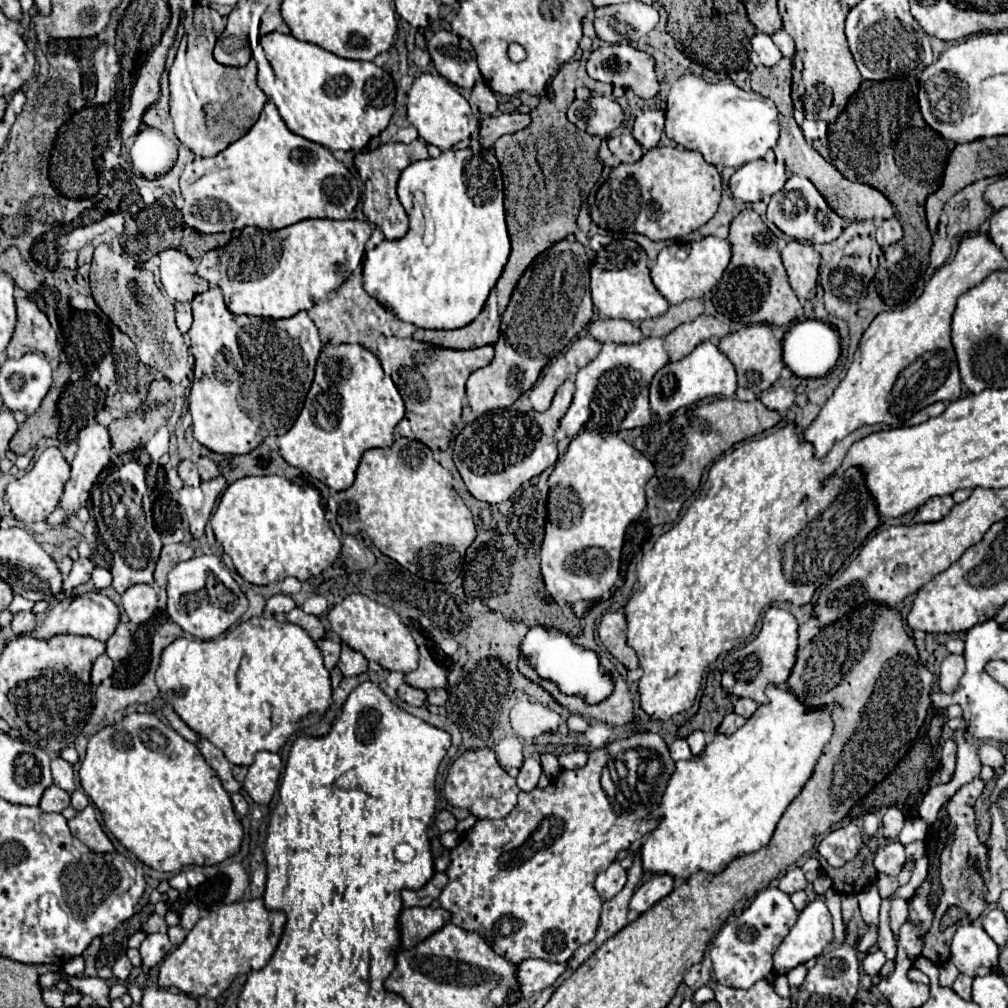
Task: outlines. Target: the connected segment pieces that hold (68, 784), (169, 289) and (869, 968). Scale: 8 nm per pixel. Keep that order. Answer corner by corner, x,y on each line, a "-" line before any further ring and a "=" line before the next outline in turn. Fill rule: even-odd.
60,756
52,760
52,778
58,788
62,788
66,792
74,792
74,788
76,788
74,786
74,768
=
180,250
160,252
160,280
166,294
178,302
192,302
196,294
208,290
208,282
196,274
194,262
=
874,952
874,954
868,954
868,956
864,958
862,968
864,968
866,974
870,974
870,976
878,976
878,974
880,974
880,968
884,966
884,962
886,962
884,954
882,954
882,952

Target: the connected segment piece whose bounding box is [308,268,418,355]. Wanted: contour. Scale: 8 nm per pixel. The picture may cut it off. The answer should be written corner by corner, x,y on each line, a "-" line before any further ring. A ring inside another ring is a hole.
354,270
342,286
338,286
326,300
318,302
314,308
308,310
308,316
316,324
320,332
322,344
360,344
372,354
377,354
377,338
382,334
382,320
384,320
384,334
394,334
398,338
412,337
418,330
414,324
404,324
392,310
382,306
376,298
372,298
362,286
362,270

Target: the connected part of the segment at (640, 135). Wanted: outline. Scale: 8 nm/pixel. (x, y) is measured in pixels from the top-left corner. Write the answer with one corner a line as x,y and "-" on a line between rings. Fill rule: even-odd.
648,110
636,116
632,136
644,150
650,150
658,144
664,130
664,112
662,110

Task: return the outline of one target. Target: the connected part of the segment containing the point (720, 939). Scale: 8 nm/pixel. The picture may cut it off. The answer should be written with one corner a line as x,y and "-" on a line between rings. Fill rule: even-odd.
778,888
762,890
754,902
732,922
724,924
722,930
710,944
712,970
720,984
730,988
750,988
762,978
772,976
772,954
788,930
796,924
798,910
790,902
790,896

